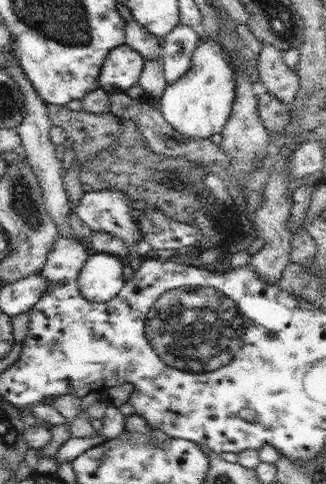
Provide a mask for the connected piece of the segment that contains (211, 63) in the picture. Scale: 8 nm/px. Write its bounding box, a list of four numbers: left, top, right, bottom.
[158,39,235,139]

